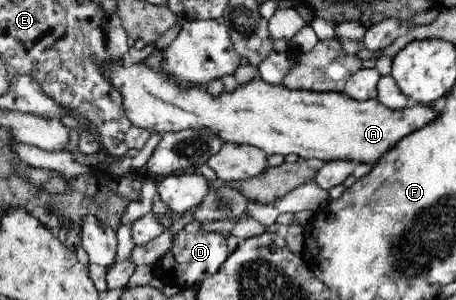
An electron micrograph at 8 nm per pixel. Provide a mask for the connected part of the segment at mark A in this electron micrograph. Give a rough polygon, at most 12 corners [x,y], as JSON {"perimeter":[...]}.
{"perimeter":[[106,61],[136,128],[373,167],[439,119],[260,77],[219,96]]}

